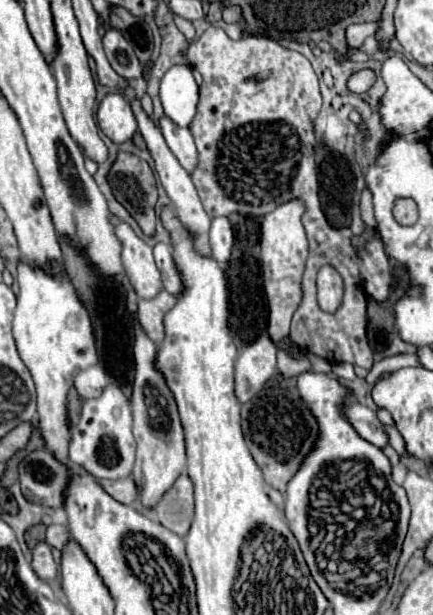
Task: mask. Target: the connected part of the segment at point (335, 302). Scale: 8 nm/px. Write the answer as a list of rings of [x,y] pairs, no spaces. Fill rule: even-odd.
[[[324,266],[320,268],[320,280],[318,280],[318,304],[324,312],[334,314],[342,302],[344,296],[344,282],[336,268]]]

